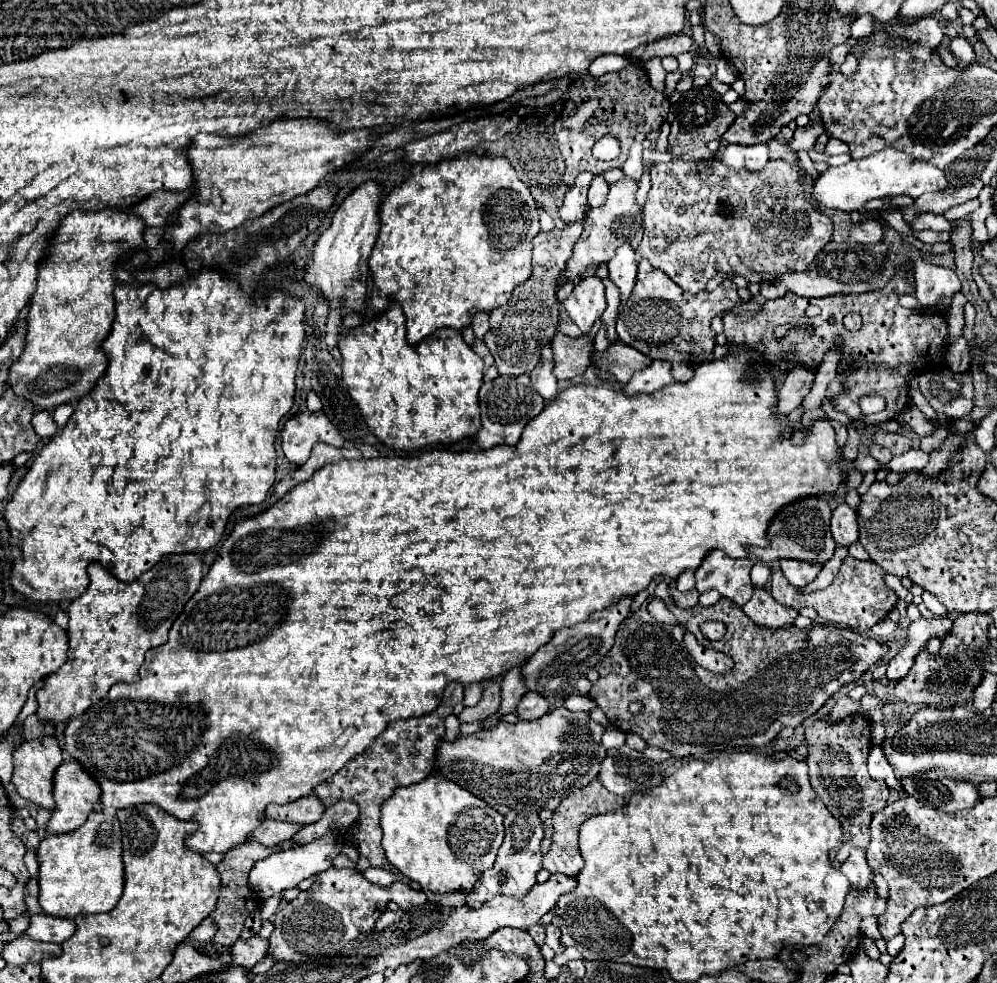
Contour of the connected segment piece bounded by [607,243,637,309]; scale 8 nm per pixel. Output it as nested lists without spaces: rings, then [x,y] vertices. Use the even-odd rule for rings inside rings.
[[[629,243],[619,245],[615,251],[615,257],[607,263],[609,267],[609,279],[619,287],[621,291],[621,309],[635,285],[635,275],[637,275],[637,255]]]

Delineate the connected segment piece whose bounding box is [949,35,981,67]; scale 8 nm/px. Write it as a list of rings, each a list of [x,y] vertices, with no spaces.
[[[959,35],[957,39],[953,39],[951,45],[949,45],[949,49],[951,49],[951,53],[957,57],[957,61],[963,67],[971,67],[971,65],[979,65],[981,63],[981,59],[975,55],[975,51],[971,47],[971,41],[965,39],[963,35]]]

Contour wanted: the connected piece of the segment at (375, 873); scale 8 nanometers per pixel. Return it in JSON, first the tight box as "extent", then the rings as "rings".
{"extent":[363,867,397,885],"rings":[[[373,867],[363,871],[363,877],[371,883],[377,883],[377,885],[391,885],[391,883],[397,881],[397,877],[393,873],[389,873],[385,869],[373,869]]]}

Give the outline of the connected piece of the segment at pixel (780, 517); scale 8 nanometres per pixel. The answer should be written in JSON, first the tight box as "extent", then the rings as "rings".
{"extent":[747,495,835,563],"rings":[[[807,495],[801,497],[775,513],[771,525],[767,529],[769,547],[747,547],[747,555],[753,561],[773,563],[775,559],[801,559],[809,563],[825,563],[833,557],[835,541],[829,529],[831,521],[831,507],[823,495]]]}

